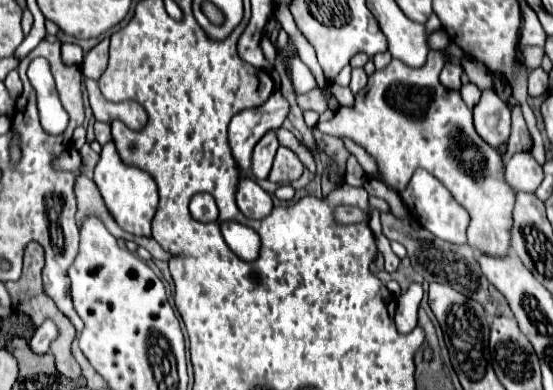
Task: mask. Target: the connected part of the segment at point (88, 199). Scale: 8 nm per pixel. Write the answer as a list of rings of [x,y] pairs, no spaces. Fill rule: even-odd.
[[[79,174],[77,176],[77,180],[75,180],[75,198],[77,198],[76,223],[79,224],[79,228],[81,228],[83,218],[87,214],[89,216],[97,216],[115,238],[133,240],[139,246],[145,246],[145,240],[143,238],[137,238],[137,236],[131,236],[129,232],[123,232],[119,228],[119,224],[115,224],[115,220],[111,220],[111,214],[107,212],[103,200],[99,196],[99,190],[95,188],[95,182],[89,176],[85,176],[85,174]]]

